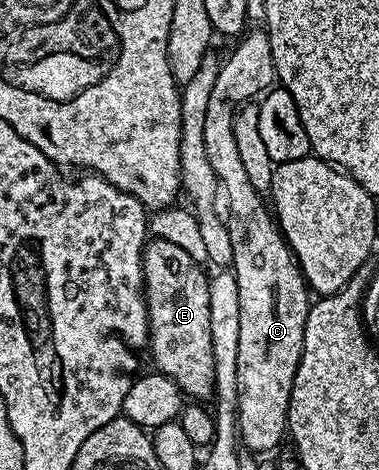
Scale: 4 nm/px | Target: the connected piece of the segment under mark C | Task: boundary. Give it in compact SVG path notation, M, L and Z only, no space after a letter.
M264 29L249 30L237 43L240 44L229 53L228 60L225 58L220 64L218 81L214 81L214 90L210 92L210 105L206 105L206 125L202 129L202 137L206 137L206 157L217 180L222 184L223 194L224 191L228 194L226 222L230 245L234 245L230 267L231 270L236 270L236 307L240 310L240 324L234 333L234 339L238 343L238 439L249 452L256 453L274 450L279 445L280 438L285 438L294 373L298 369L304 348L304 326L310 306L310 291L291 247L274 222L273 212L265 196L254 189L246 173L246 165L242 165L242 153L238 153L238 141L234 137L237 112L249 101L267 92L276 79L268 32Z

